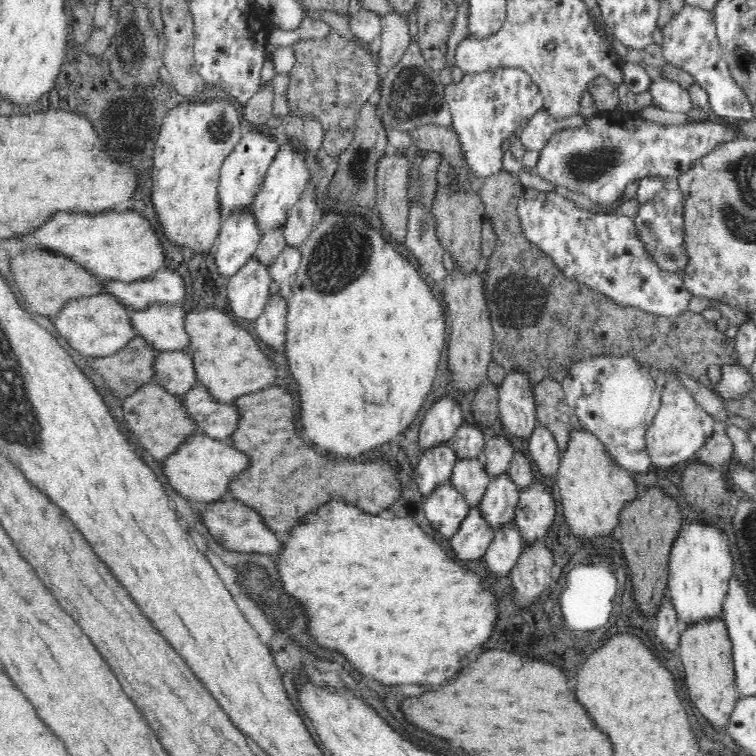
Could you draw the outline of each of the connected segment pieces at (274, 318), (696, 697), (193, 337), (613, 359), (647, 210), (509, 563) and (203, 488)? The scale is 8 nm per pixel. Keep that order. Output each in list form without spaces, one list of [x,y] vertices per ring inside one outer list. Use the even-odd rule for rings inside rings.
[[[272,294],[269,297],[265,312],[254,322],[258,340],[272,352],[284,350],[287,301],[280,295]]]
[[[722,618],[682,629],[677,654],[680,654],[684,666],[684,684],[690,702],[702,714],[702,718],[706,718],[706,724],[712,730],[722,730],[727,726],[738,699],[734,687],[732,641]]]
[[[198,308],[184,314],[184,331],[188,336],[184,352],[192,357],[197,382],[212,399],[221,403],[230,404],[242,394],[254,393],[275,383],[276,364],[264,355],[250,331],[239,323],[218,309]]]
[[[594,356],[580,362],[572,362],[568,366],[568,376],[564,378],[561,386],[567,403],[574,409],[580,424],[584,430],[592,434],[608,452],[608,455],[630,475],[645,473],[652,469],[650,455],[647,454],[645,446],[645,435],[647,428],[656,411],[660,408],[660,390],[648,372],[644,372],[642,364],[624,358],[624,356]]]
[[[678,179],[664,180],[662,190],[648,202],[640,205],[638,215],[634,218],[632,227],[636,229],[637,238],[644,245],[648,257],[658,265],[662,271],[683,276],[686,265],[689,263],[687,255],[686,233],[684,228],[684,193],[679,187]]]
[[[514,522],[493,535],[484,555],[484,566],[490,578],[504,578],[517,564],[523,551],[522,539]]]
[[[194,433],[187,436],[185,442],[176,447],[176,450],[172,450],[172,454],[159,464],[162,465],[161,472],[166,482],[182,497],[194,503],[213,504],[229,498],[228,482],[233,482],[240,472],[250,466],[250,458],[247,458],[242,451],[234,449],[228,440],[218,441]]]

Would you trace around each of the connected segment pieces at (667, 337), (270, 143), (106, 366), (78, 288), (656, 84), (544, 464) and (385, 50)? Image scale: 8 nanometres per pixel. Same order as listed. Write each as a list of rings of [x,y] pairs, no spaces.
[[[642,309],[637,310],[637,313],[634,315],[634,324],[632,324],[632,328],[630,328],[630,340],[626,342],[624,352],[630,352],[630,354],[636,356],[640,362],[646,362],[646,364],[654,366],[653,368],[668,370],[669,375],[674,368],[682,370],[686,375],[694,377],[707,386],[710,385],[710,380],[707,376],[708,366],[715,365],[718,367],[718,364],[739,364],[734,338],[726,338],[723,332],[720,332],[715,326],[715,323],[707,321],[704,317],[700,316],[700,314],[690,312],[668,317],[658,316],[643,311]]]
[[[252,129],[243,136],[232,152],[225,158],[218,174],[218,190],[216,199],[220,207],[220,216],[224,220],[228,215],[238,211],[246,211],[251,206],[260,190],[268,167],[274,160],[280,145],[275,137],[259,129]]]
[[[136,336],[114,354],[88,358],[88,364],[102,376],[110,392],[122,399],[142,384],[153,381],[152,358],[157,352],[142,337]]]
[[[28,249],[10,258],[10,272],[14,280],[14,290],[25,302],[22,306],[30,313],[53,316],[64,306],[64,302],[100,293],[100,279],[84,271],[80,265],[62,254],[48,250]]]
[[[664,78],[657,81],[650,79],[650,83],[648,91],[654,99],[654,105],[662,110],[686,114],[693,108],[689,91],[682,88],[678,82]]]
[[[535,427],[532,438],[528,440],[528,456],[533,468],[542,478],[554,478],[559,470],[560,453],[556,440],[546,427]]]
[[[394,11],[384,15],[382,19],[384,26],[380,38],[377,39],[379,59],[381,64],[392,68],[400,62],[411,43],[408,19],[394,14]]]

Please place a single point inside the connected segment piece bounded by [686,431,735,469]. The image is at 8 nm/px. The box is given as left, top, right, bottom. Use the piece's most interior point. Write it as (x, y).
(718, 453)

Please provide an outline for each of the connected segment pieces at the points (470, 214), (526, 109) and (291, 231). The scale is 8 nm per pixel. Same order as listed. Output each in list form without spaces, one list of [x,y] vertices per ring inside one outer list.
[[[446,160],[442,161],[439,166],[437,170],[437,184],[439,185],[430,209],[430,213],[434,217],[434,229],[436,229],[438,241],[440,241],[444,252],[452,254],[455,268],[466,275],[474,273],[480,258],[482,258],[480,240],[482,224],[485,221],[483,218],[485,206],[479,195],[470,189],[461,193],[448,193],[442,186],[454,178],[456,170]]]
[[[520,67],[491,69],[481,73],[465,73],[461,81],[445,86],[451,128],[456,131],[458,145],[468,175],[488,178],[502,171],[502,152],[510,152],[516,130],[543,108],[543,96],[532,77]]]
[[[308,183],[302,196],[289,212],[286,224],[282,228],[286,246],[298,249],[308,240],[317,223],[314,211],[317,202],[313,195],[314,185]]]

